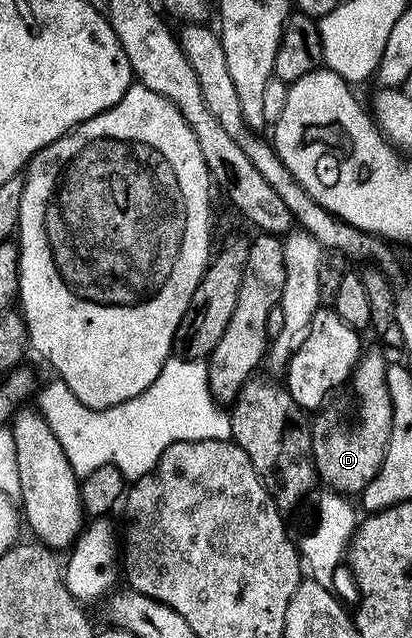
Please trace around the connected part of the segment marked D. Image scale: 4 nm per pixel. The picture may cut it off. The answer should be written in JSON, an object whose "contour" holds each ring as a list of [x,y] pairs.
{"contour":[[[364,349],[349,379],[352,392],[363,398],[357,402],[359,422],[355,422],[350,407],[326,407],[310,423],[313,462],[318,481],[322,485],[324,482],[324,487],[344,496],[362,495],[363,489],[377,476],[389,445],[390,429],[393,427],[393,404],[386,384],[389,362],[387,358],[383,359],[384,351],[379,350]]]}

